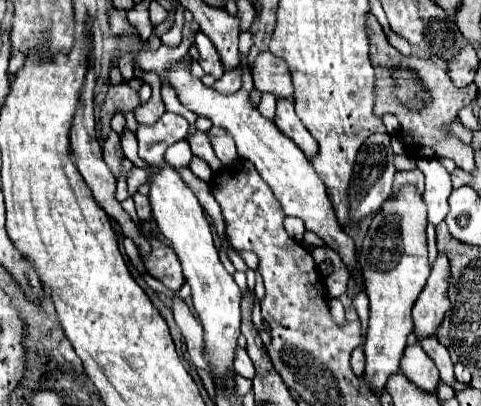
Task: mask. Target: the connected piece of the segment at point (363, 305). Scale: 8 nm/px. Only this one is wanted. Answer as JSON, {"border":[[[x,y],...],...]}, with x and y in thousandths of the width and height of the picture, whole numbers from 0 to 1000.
{"border":[[[742,714],[738,729],[734,729],[734,754],[746,773],[746,788],[755,798],[755,823],[759,823],[759,808],[763,808],[763,778],[767,778],[767,734],[759,724],[759,714]]]}

